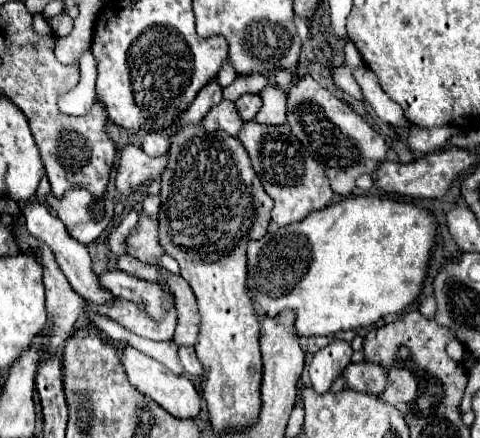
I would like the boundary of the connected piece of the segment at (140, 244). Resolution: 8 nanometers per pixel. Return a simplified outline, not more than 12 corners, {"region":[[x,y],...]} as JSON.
{"region":[[144,212],[132,228],[128,254],[148,264],[164,254],[158,222]]}

